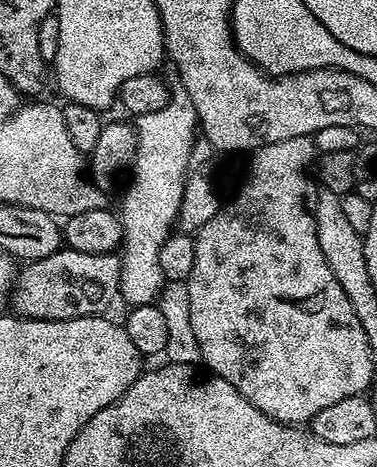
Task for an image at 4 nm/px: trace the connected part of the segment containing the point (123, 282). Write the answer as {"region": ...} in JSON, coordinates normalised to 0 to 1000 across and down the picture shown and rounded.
{"region":[[[440,128],[432,139],[432,163],[451,188],[451,208],[443,229],[430,238],[406,238],[393,246],[361,253],[363,281],[363,336],[347,364],[347,392],[332,413],[326,439],[316,445],[321,482],[329,486],[332,514],[321,531],[318,615],[313,634],[345,660],[358,655],[408,653],[419,647],[424,627],[438,615],[440,597],[424,576],[422,535],[448,507],[469,480],[475,443],[485,435],[491,383],[504,364],[507,315],[515,310],[528,276],[523,240],[515,216],[496,195],[475,161],[475,143],[454,128]]]}

